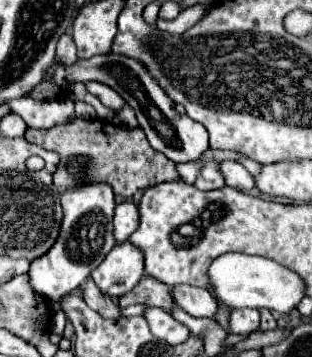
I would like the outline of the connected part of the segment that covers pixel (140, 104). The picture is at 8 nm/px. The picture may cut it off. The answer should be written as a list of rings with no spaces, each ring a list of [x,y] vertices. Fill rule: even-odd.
[[[107,53],[107,55],[97,55],[97,57],[91,57],[87,61],[79,59],[75,65],[67,67],[63,63],[53,63],[45,75],[45,81],[41,85],[37,85],[33,89],[33,93],[29,93],[29,97],[37,99],[37,101],[53,101],[53,99],[59,99],[59,97],[65,97],[67,95],[67,89],[73,81],[101,81],[109,87],[113,87],[125,101],[127,105],[133,107],[135,115],[137,115],[137,121],[139,121],[139,127],[145,131],[149,143],[153,149],[161,151],[163,155],[167,155],[171,161],[175,163],[187,163],[187,161],[193,161],[193,163],[201,163],[201,171],[195,179],[195,187],[201,189],[201,191],[213,191],[213,189],[221,189],[225,187],[225,179],[219,171],[219,165],[221,161],[217,159],[203,159],[203,153],[209,149],[209,137],[207,137],[207,129],[201,127],[197,121],[189,119],[187,115],[179,115],[175,111],[175,103],[165,95],[165,91],[157,85],[157,81],[147,73],[147,69],[135,61],[135,59],[129,59],[129,57],[123,57],[123,55],[115,55],[115,53]],[[61,71],[61,79],[59,81],[51,81],[55,75],[59,75]]]

